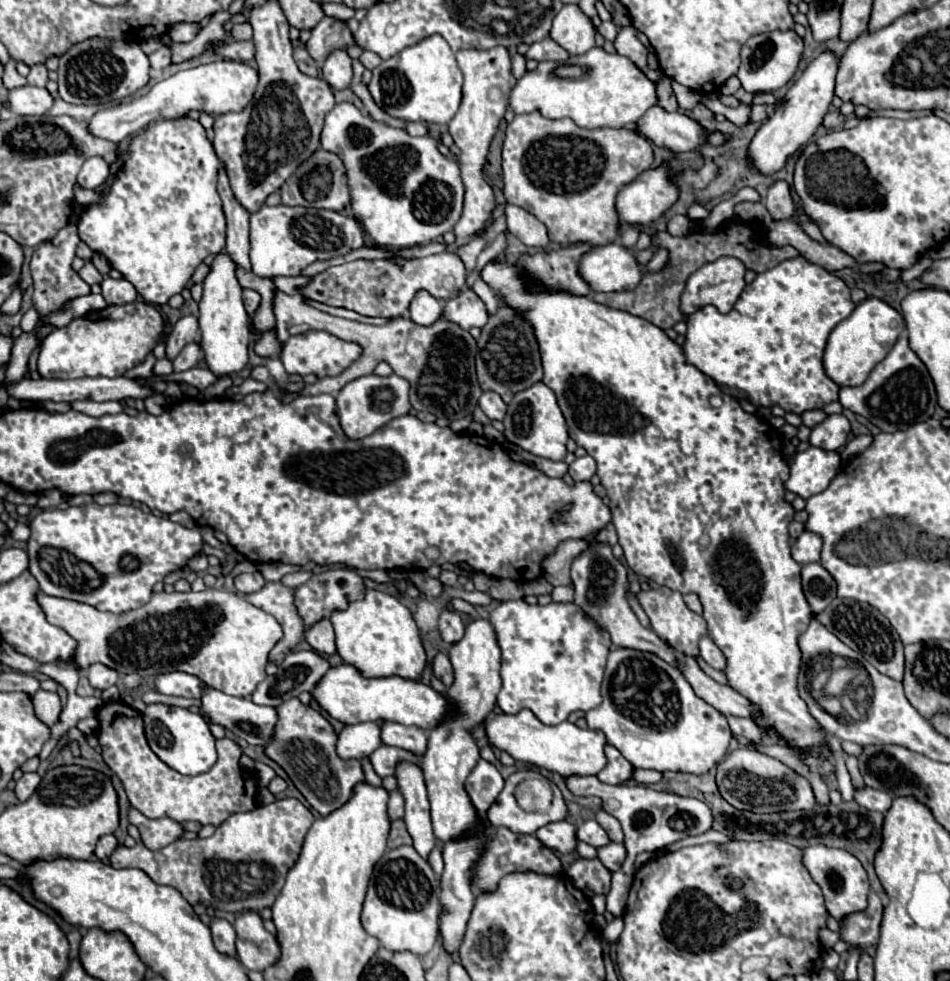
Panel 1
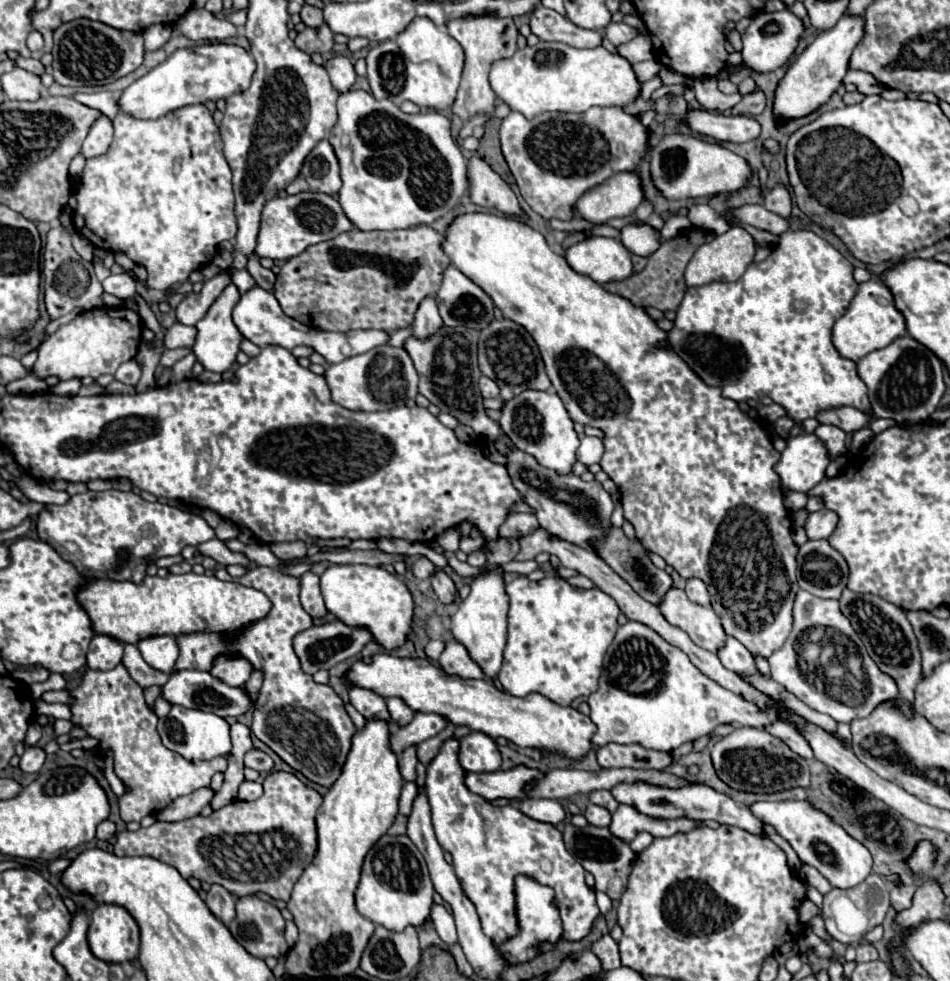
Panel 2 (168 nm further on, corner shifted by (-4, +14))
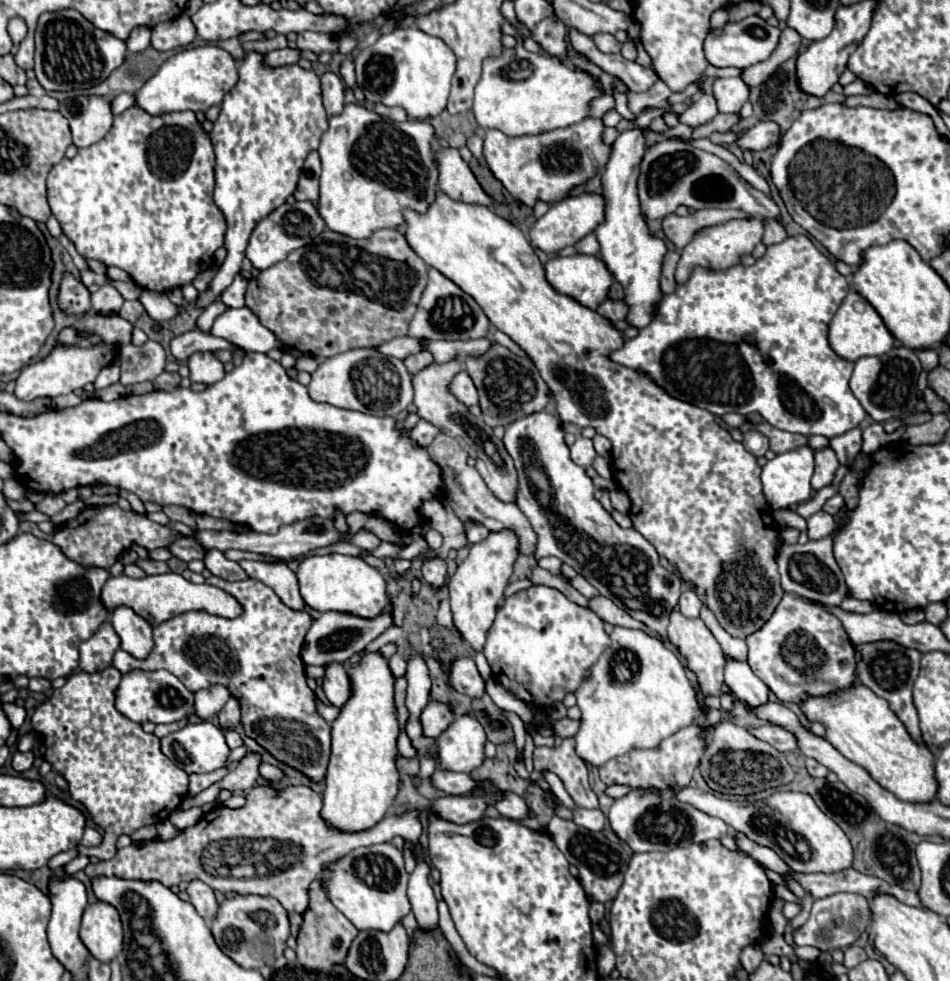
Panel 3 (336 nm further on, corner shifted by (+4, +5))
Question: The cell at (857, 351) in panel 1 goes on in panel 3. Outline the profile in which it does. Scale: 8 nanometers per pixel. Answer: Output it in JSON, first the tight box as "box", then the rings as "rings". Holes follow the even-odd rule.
{"box":[828,289,894,361],"rings":[[[854,289],[846,295],[846,299],[842,301],[834,319],[830,321],[828,341],[830,341],[830,347],[834,349],[834,353],[846,361],[856,361],[866,355],[882,355],[894,347],[894,337],[886,329],[878,311]]]}

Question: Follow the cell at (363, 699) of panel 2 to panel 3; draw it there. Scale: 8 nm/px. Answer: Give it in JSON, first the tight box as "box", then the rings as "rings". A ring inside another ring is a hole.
{"box":[324,663,350,707],"rings":[[[330,663],[324,675],[324,693],[334,707],[342,707],[350,699],[350,675],[340,663]]]}

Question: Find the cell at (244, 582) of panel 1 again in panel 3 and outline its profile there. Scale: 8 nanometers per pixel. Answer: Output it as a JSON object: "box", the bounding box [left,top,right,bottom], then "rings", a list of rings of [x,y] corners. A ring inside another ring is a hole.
{"box":[170,537,206,561],"rings":[[[184,537],[184,539],[178,539],[176,543],[172,543],[170,551],[174,557],[178,557],[182,561],[194,561],[194,559],[206,557],[206,549],[200,547],[198,543],[194,543],[190,537]]]}

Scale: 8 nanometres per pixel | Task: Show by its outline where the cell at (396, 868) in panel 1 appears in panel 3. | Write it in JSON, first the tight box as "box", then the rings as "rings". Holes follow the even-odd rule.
{"box":[320,843,410,933],"rings":[[[390,843],[358,847],[344,855],[340,861],[328,865],[320,875],[324,889],[334,907],[360,931],[378,929],[388,933],[410,913],[408,879],[402,851]]]}

